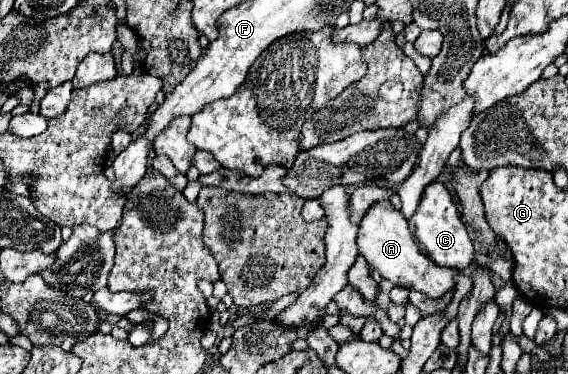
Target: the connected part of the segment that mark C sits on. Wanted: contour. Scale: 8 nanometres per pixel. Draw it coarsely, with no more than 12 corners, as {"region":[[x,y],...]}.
{"region":[[427,186],[409,222],[435,264],[465,270],[475,258],[457,204]]}

